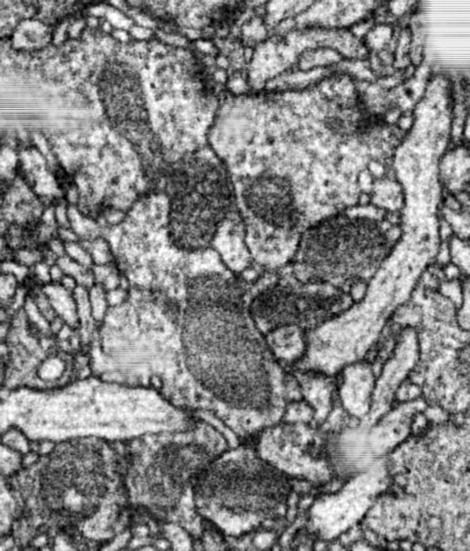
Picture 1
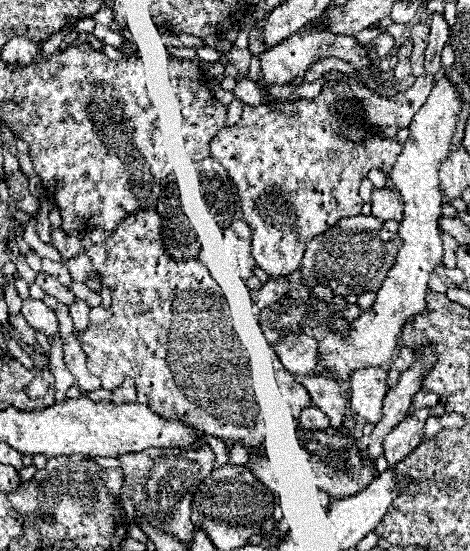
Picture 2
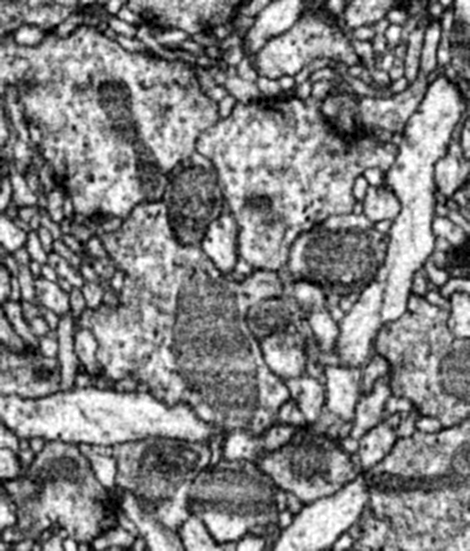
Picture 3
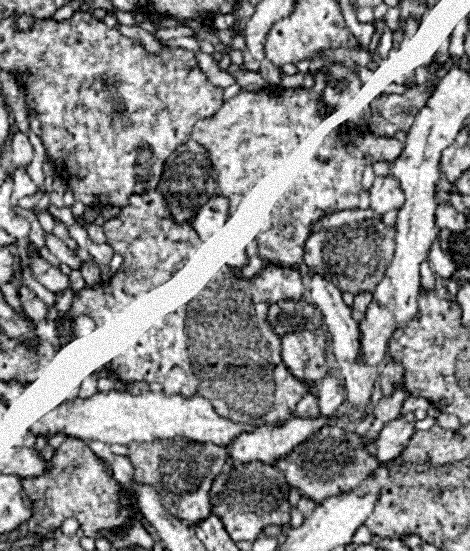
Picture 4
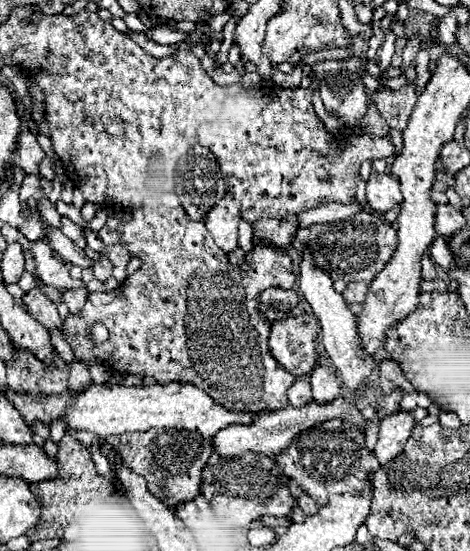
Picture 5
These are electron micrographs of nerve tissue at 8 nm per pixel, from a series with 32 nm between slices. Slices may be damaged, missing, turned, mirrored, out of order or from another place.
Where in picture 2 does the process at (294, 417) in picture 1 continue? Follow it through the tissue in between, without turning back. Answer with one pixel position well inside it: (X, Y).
(313, 419)

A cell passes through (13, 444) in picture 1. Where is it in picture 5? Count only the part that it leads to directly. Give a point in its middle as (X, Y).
(2, 416)

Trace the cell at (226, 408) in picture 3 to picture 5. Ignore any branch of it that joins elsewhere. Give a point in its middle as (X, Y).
(191, 318)

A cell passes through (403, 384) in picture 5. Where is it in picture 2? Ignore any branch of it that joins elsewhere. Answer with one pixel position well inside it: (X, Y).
(406, 357)

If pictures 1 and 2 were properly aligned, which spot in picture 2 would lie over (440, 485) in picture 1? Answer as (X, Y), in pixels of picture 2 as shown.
(451, 493)

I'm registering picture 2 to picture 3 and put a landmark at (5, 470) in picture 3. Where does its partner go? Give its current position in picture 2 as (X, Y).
(11, 483)

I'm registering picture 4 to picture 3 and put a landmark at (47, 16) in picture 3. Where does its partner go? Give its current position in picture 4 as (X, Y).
(41, 5)

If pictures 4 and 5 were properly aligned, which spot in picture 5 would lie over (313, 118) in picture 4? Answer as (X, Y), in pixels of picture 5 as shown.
(313, 119)

